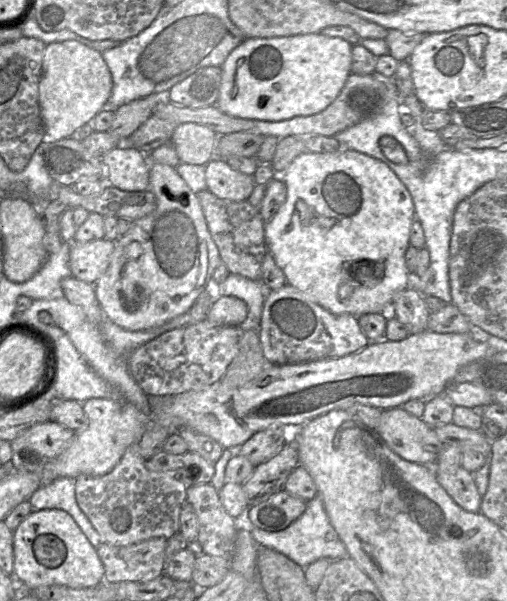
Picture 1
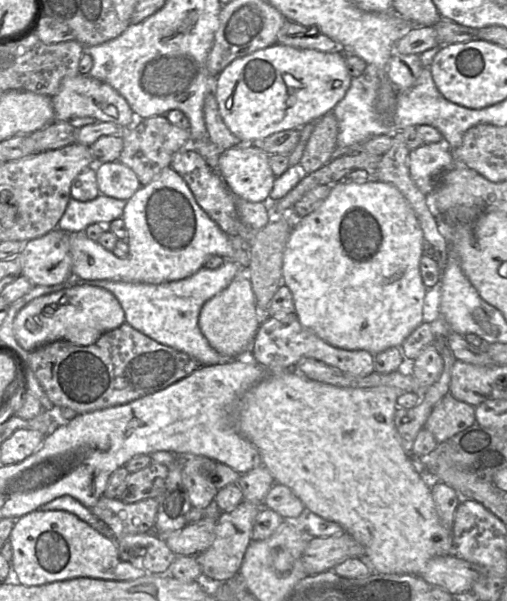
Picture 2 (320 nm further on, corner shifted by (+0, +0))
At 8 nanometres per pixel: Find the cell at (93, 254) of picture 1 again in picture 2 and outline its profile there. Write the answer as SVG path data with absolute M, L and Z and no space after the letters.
M58 227L27 241L19 257L22 276L33 286L60 284L72 275L69 233Z

